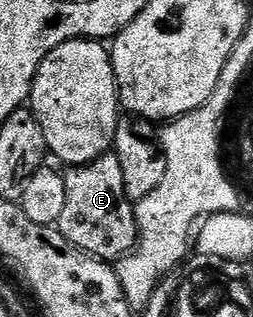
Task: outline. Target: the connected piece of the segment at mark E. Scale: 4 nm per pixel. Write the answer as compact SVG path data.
M115 152L101 155L81 166L70 166L63 171L66 186L66 206L58 229L70 244L94 258L119 260L136 245L136 208L126 196L122 181L122 166Z

